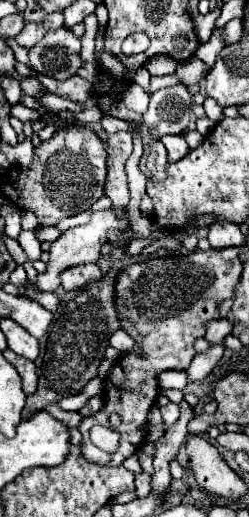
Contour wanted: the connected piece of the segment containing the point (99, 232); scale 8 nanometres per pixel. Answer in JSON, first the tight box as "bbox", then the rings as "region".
{"bbox":[35,206,129,290],"region":[[[125,206],[123,208],[123,216],[117,216],[115,208],[107,208],[107,210],[99,210],[99,212],[93,212],[91,214],[91,222],[85,224],[85,226],[77,226],[77,228],[71,228],[67,232],[63,232],[49,248],[49,254],[51,254],[51,260],[47,264],[47,272],[45,274],[39,274],[37,280],[35,280],[35,288],[39,290],[55,290],[59,286],[59,272],[65,270],[65,268],[71,268],[71,266],[77,266],[77,264],[85,264],[85,262],[97,262],[99,256],[101,256],[101,246],[107,242],[107,236],[111,230],[125,230],[129,226],[129,208]]]}

